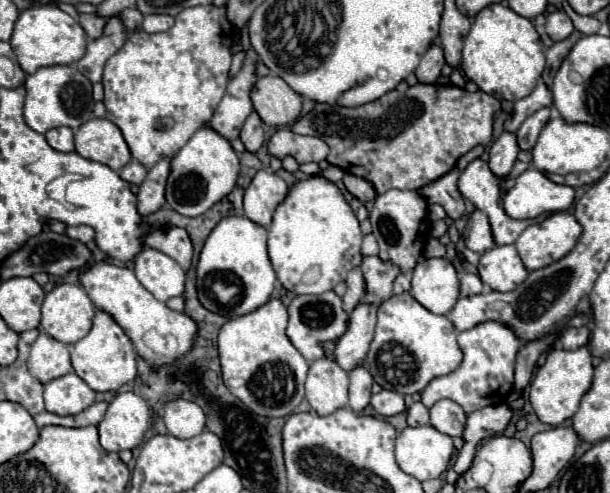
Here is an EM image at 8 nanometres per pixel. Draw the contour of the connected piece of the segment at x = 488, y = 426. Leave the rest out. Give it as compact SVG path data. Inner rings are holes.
M492 405L492 407L484 407L478 409L474 413L468 415L468 423L466 423L466 431L464 431L464 447L454 463L454 471L456 473L464 473L474 457L476 445L482 439L490 439L494 435L504 433L504 429L508 427L512 419L512 409L508 405Z

